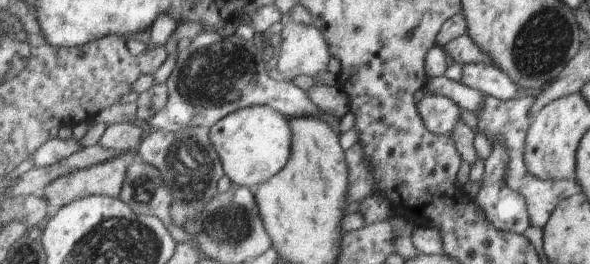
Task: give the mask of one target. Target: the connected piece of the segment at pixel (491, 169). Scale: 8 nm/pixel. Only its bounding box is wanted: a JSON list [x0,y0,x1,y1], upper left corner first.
[474,142,532,235]

